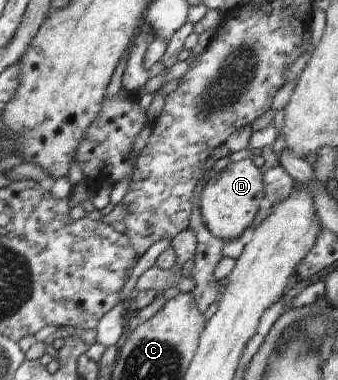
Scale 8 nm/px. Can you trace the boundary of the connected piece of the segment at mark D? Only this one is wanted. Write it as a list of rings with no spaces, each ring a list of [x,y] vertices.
[[[242,159],[229,164],[218,175],[211,173],[209,177],[199,200],[201,219],[215,237],[226,241],[238,239],[260,210],[260,200],[265,196],[263,174],[251,159]]]

